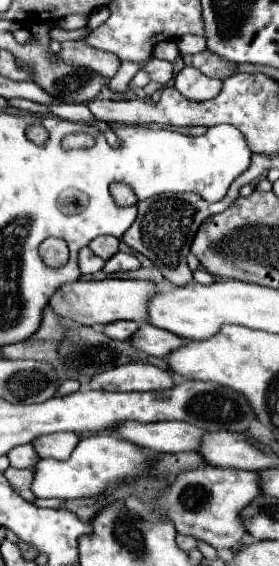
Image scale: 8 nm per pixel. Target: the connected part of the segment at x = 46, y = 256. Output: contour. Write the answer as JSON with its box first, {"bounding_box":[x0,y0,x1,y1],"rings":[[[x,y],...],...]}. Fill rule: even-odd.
{"bounding_box":[39,238,69,268],"rings":[[[47,238],[41,246],[39,246],[39,254],[43,258],[43,262],[51,268],[59,268],[67,262],[69,258],[69,250],[67,244],[59,238]]]}

